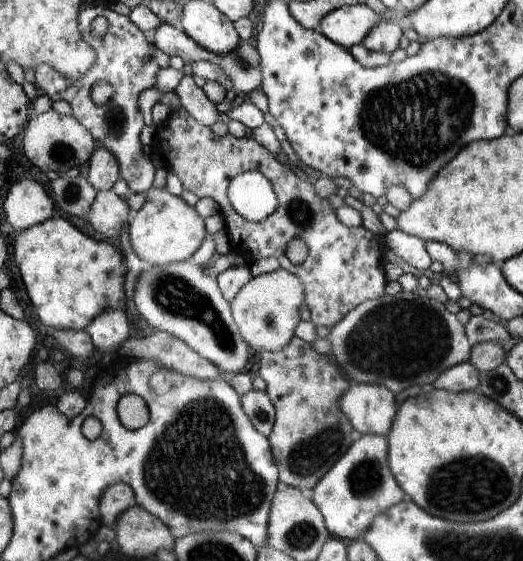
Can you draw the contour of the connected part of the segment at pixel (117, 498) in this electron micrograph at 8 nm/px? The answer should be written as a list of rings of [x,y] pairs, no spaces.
[[[124,483],[109,486],[99,500],[101,524],[111,527],[115,520],[137,504],[132,488]]]

